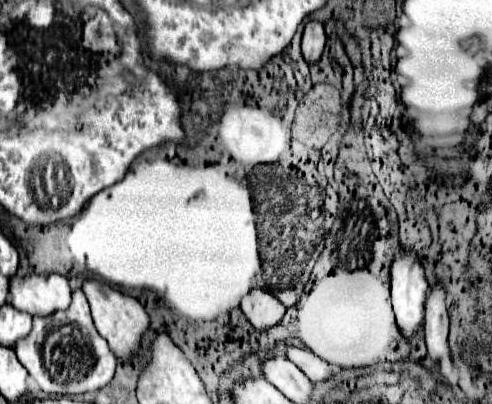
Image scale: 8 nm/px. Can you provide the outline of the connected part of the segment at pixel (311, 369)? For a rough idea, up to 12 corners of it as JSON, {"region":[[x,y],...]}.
{"region":[[288,346],[286,356],[312,382],[326,382],[334,368],[308,348]]}

